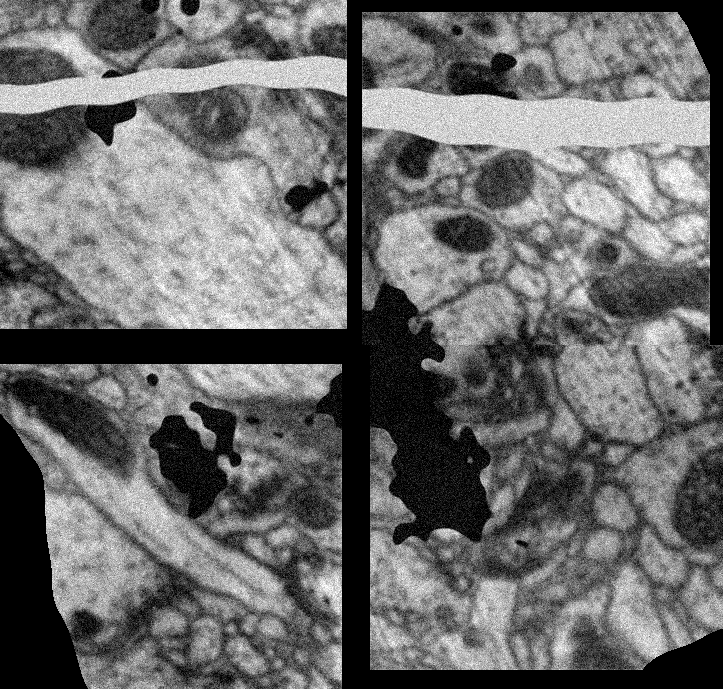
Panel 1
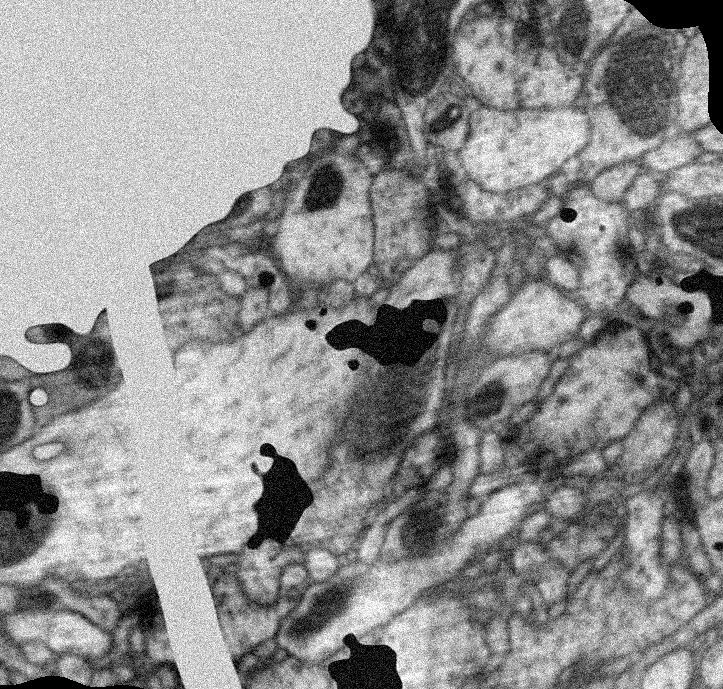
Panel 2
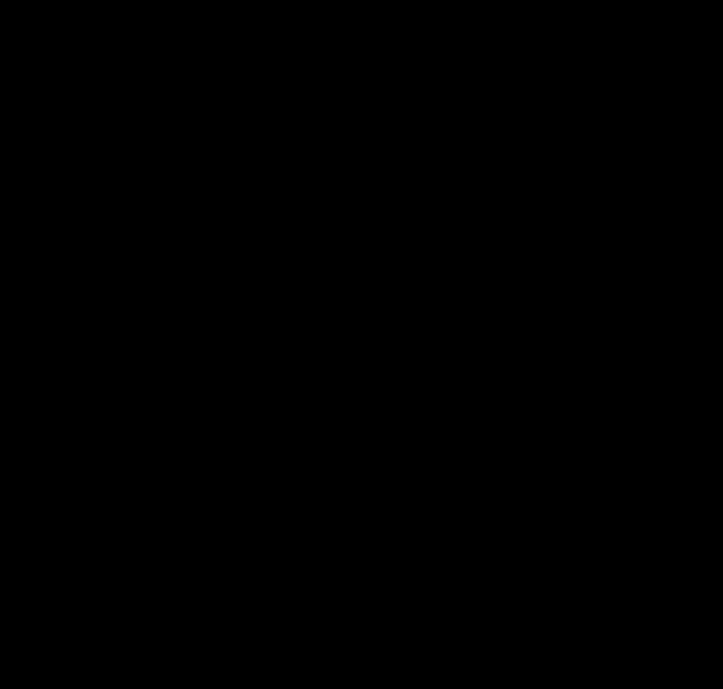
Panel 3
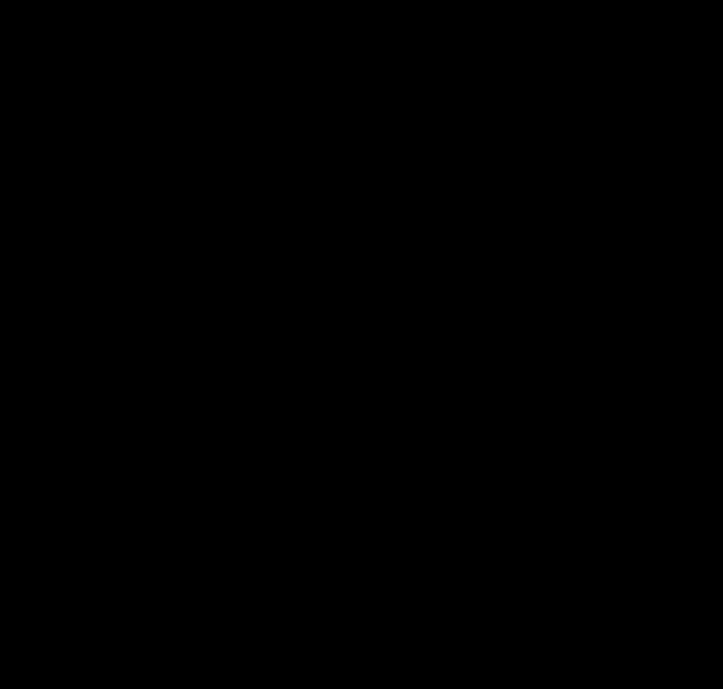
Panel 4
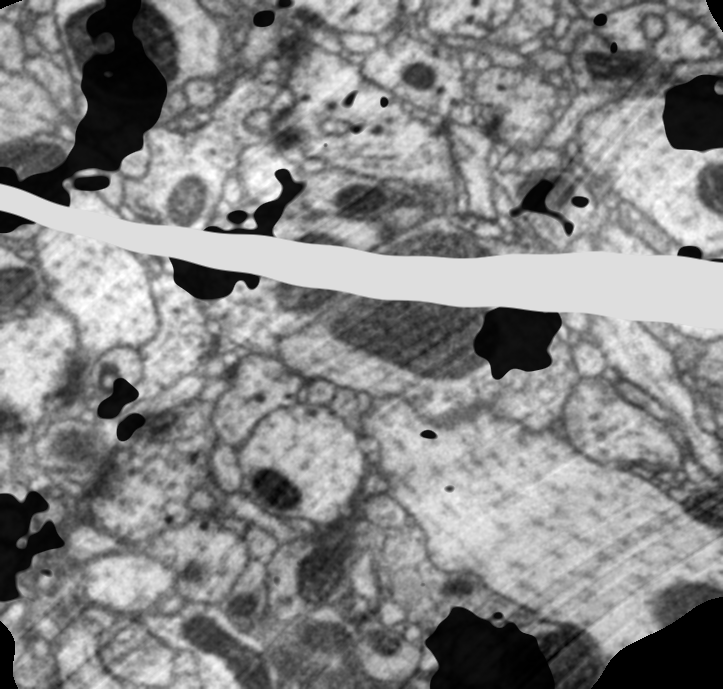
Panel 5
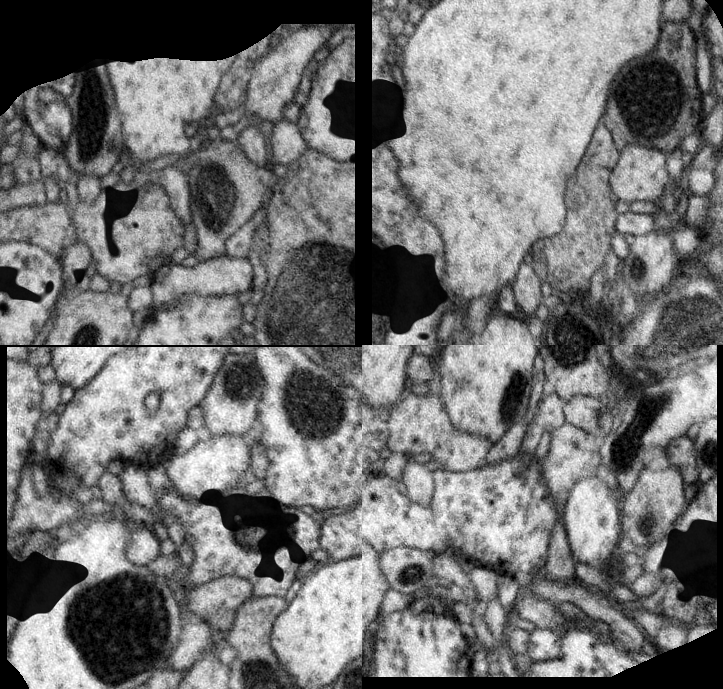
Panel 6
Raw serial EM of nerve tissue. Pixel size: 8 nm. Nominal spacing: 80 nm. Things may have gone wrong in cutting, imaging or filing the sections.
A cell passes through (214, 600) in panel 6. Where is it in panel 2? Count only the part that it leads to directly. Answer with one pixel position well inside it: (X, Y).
(611, 186)

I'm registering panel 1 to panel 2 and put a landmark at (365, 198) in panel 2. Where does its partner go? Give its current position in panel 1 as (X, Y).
(469, 274)

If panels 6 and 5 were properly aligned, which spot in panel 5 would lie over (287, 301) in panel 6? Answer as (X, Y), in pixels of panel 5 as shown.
(458, 252)

